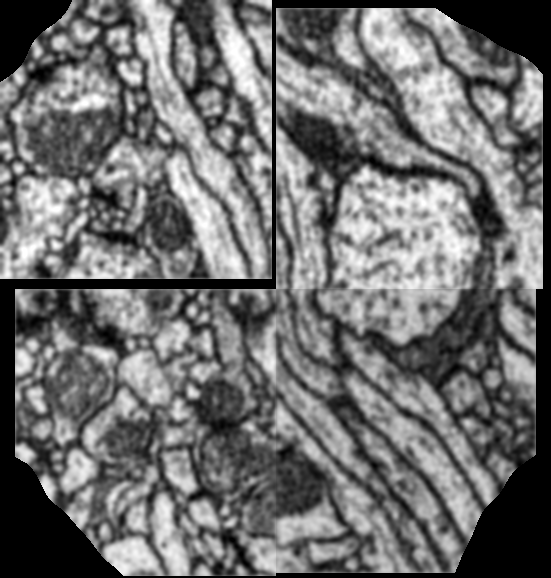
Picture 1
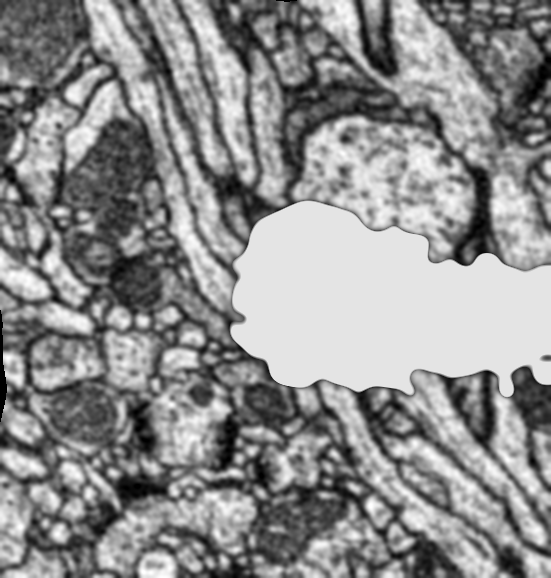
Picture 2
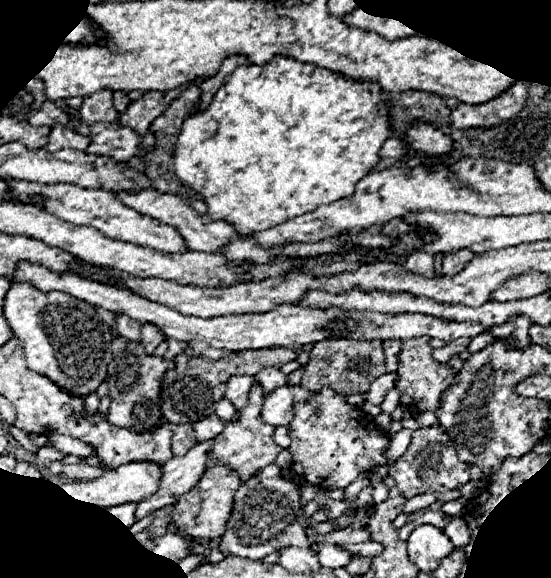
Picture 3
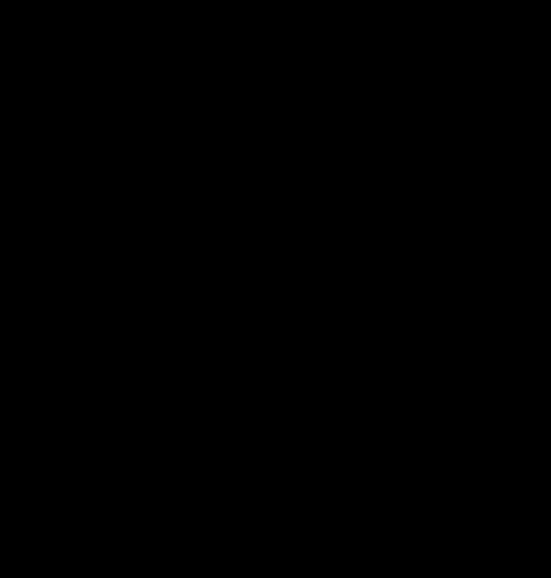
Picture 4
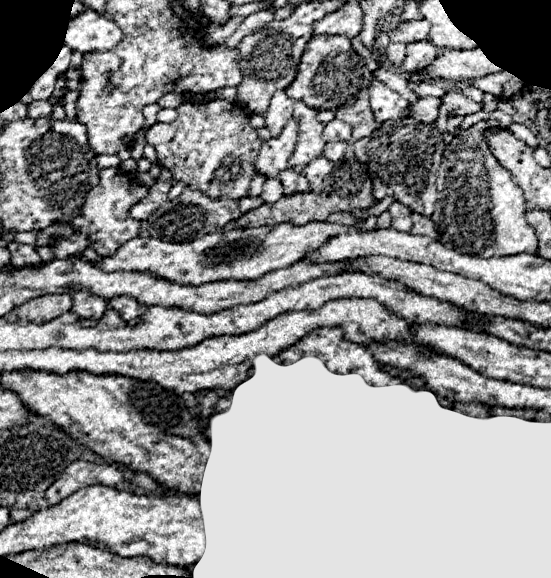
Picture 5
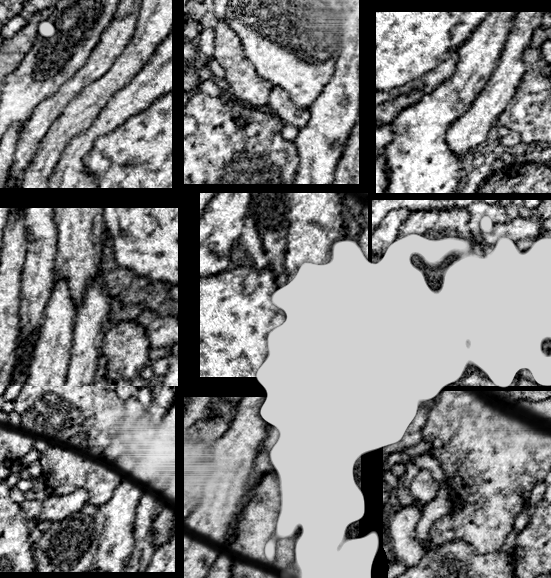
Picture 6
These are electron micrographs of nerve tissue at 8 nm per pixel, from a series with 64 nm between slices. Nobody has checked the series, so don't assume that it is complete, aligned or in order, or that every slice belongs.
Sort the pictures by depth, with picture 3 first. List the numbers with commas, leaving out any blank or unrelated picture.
3, 2, 1, 5, 6

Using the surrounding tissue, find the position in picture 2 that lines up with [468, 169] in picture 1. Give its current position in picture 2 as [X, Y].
[490, 184]

